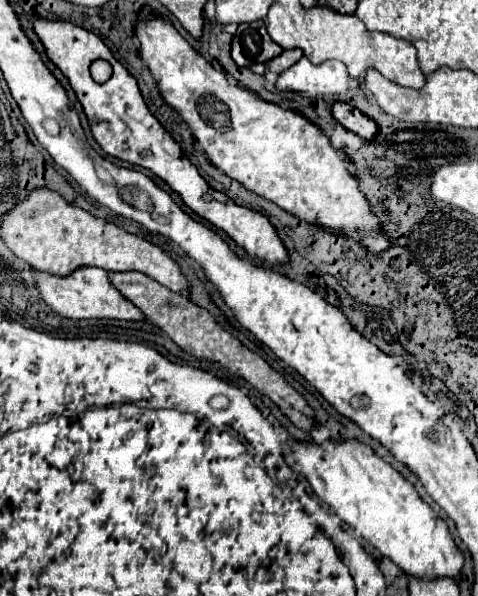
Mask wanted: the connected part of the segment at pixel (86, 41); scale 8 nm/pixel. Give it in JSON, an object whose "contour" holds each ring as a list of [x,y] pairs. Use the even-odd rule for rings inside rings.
{"contour":[[[36,19],[34,21],[34,31],[38,33],[40,41],[46,47],[48,57],[58,65],[58,69],[70,79],[72,89],[76,91],[78,101],[84,107],[84,113],[90,121],[92,135],[96,143],[102,147],[104,153],[118,157],[122,161],[128,161],[132,165],[140,165],[160,179],[164,179],[170,189],[174,189],[182,201],[200,217],[216,225],[218,229],[226,231],[228,237],[242,247],[250,257],[266,261],[266,263],[276,263],[276,265],[288,265],[290,255],[284,243],[278,237],[276,227],[272,223],[256,213],[250,211],[248,207],[236,205],[230,197],[226,197],[220,191],[214,191],[204,177],[198,173],[198,169],[190,163],[190,159],[182,153],[180,145],[164,131],[160,121],[148,111],[136,79],[126,71],[122,63],[118,63],[112,55],[112,51],[104,45],[104,41],[94,35],[92,31],[86,31],[78,25],[66,23],[66,21],[46,21],[46,19]],[[96,59],[106,59],[114,73],[106,83],[96,83],[90,77],[90,65]]]}

